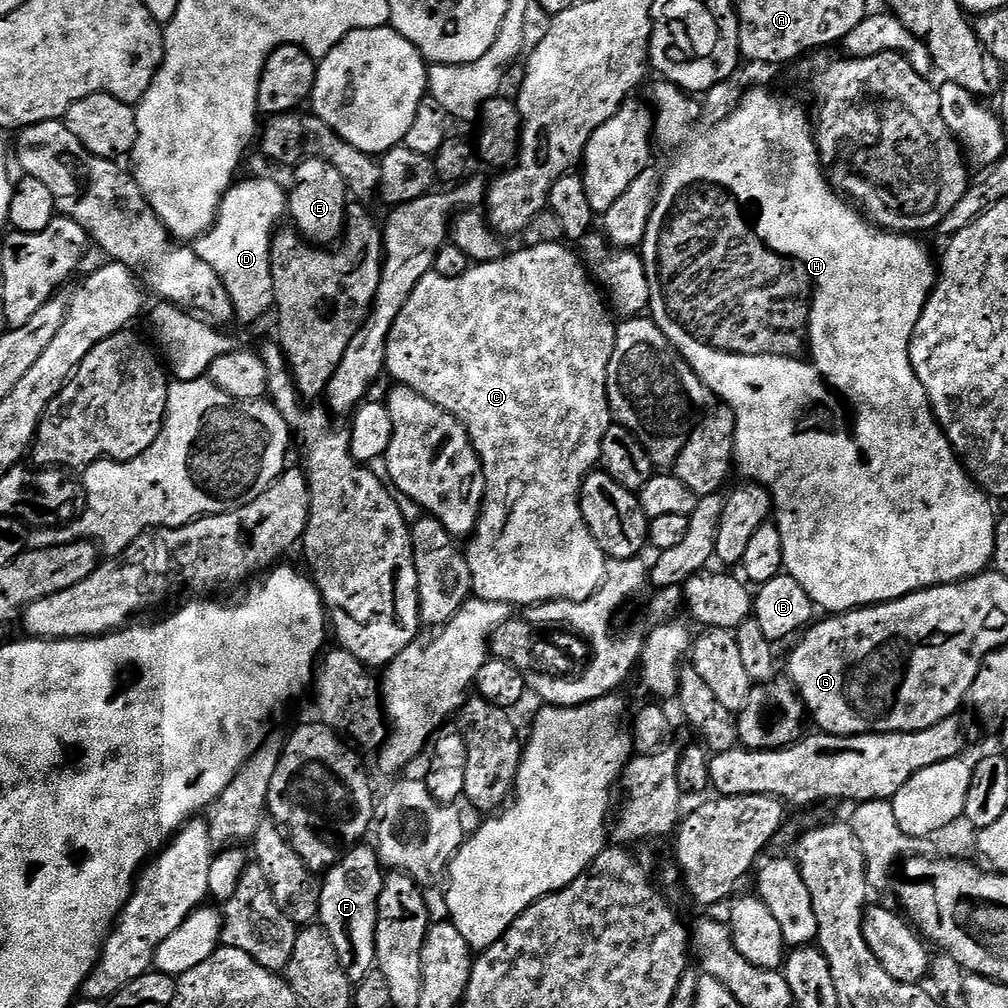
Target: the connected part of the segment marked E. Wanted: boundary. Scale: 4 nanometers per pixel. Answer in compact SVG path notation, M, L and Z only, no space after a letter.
M304 160L295 165L293 188L287 193L287 215L292 215L295 231L313 246L332 246L343 237L344 219L350 211L350 193L342 174L328 160Z

